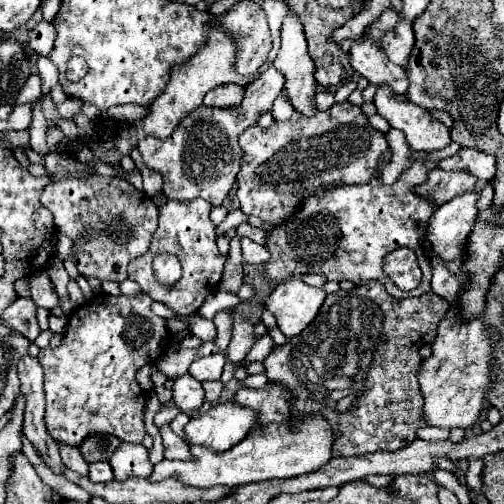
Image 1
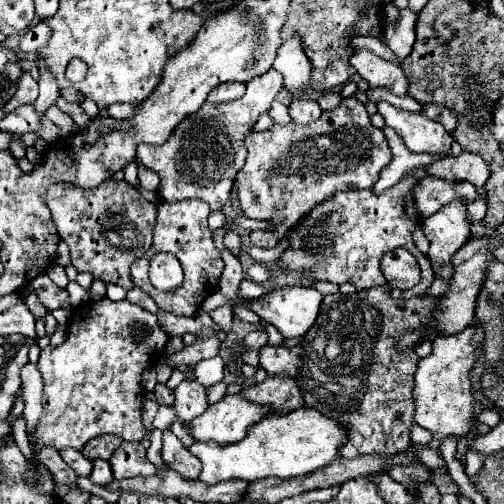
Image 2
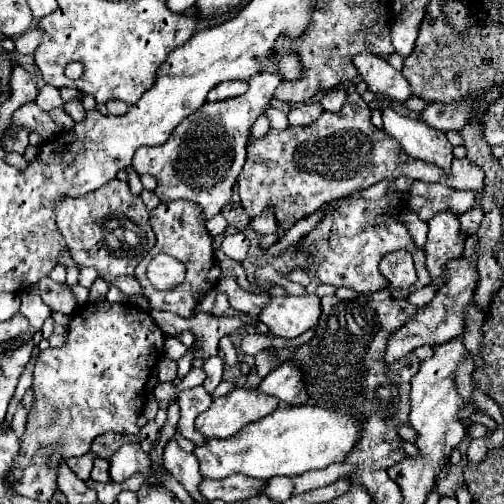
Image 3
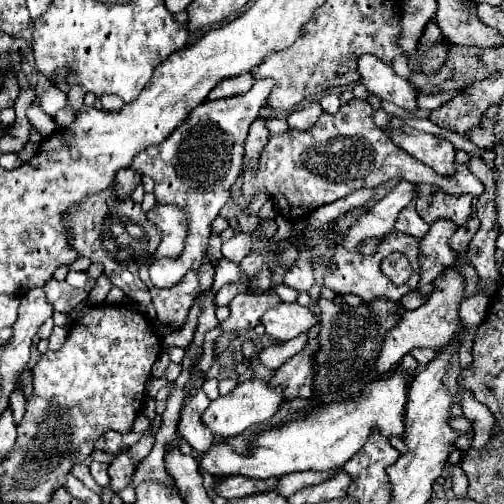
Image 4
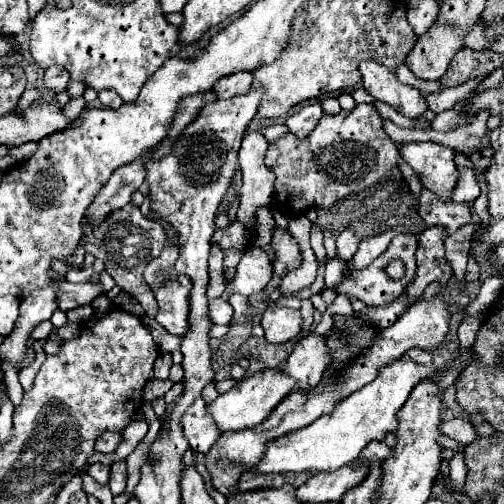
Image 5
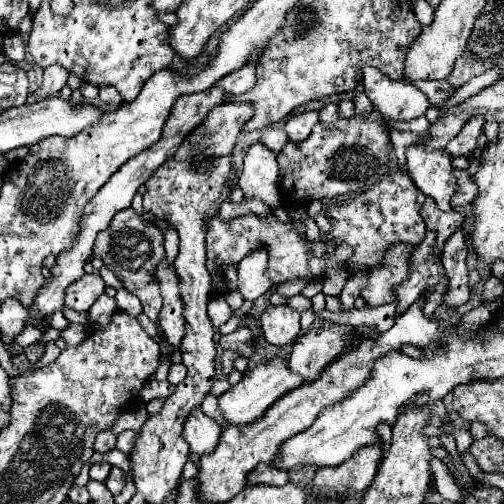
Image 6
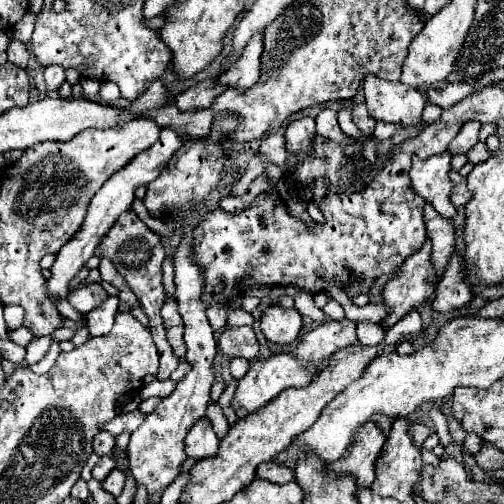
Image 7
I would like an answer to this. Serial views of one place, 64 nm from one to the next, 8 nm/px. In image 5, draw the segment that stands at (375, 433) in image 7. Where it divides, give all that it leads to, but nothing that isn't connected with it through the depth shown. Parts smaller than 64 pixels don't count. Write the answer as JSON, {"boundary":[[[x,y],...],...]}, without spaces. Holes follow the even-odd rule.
{"boundary":[[[348,464],[332,472],[318,472],[306,484],[298,488],[298,500],[302,502],[340,502],[348,488],[364,482],[368,464]]]}

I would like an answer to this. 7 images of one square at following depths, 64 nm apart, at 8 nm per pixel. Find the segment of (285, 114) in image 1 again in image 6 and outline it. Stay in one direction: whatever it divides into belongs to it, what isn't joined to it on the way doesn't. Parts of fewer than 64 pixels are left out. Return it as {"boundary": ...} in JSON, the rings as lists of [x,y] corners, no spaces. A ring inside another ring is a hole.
{"boundary":[[[274,126],[274,128],[264,130],[264,134],[262,134],[260,142],[262,142],[270,152],[274,152],[274,154],[276,154],[276,152],[280,152],[280,148],[284,148],[284,144],[288,142],[288,136],[286,136],[284,128]]]}

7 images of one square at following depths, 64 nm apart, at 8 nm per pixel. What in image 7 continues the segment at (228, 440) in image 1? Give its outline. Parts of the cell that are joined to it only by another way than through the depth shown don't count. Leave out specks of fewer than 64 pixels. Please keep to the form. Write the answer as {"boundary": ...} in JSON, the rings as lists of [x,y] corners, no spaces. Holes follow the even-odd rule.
{"boundary":[[[274,354],[274,356],[268,356],[264,360],[256,360],[252,366],[250,366],[250,372],[238,382],[238,390],[234,394],[234,402],[232,402],[232,408],[238,410],[238,408],[246,408],[248,414],[260,410],[266,402],[270,402],[272,398],[276,398],[282,390],[286,388],[304,388],[308,386],[316,376],[318,372],[324,368],[324,364],[308,364],[308,368],[304,368],[304,364],[300,364],[296,360],[294,354]]]}

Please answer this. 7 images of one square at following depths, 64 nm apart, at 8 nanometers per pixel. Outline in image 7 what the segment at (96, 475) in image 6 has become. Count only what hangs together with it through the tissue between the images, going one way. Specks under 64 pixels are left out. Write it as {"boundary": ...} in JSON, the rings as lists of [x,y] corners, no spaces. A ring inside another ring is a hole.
{"boundary":[[[104,456],[104,458],[100,458],[98,464],[92,468],[92,476],[94,476],[98,482],[102,482],[114,468],[116,468],[116,460],[114,460],[112,456]]]}

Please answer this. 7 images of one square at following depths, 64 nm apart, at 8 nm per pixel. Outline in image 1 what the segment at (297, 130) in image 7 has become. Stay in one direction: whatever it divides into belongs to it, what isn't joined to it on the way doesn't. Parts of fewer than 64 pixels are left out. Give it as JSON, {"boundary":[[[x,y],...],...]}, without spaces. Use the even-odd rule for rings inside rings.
{"boundary":[[[288,14],[284,18],[282,24],[282,46],[278,50],[278,56],[274,60],[274,66],[286,76],[286,84],[284,90],[288,92],[288,98],[294,106],[296,112],[300,112],[302,116],[312,116],[312,112],[316,112],[316,104],[314,104],[314,94],[316,94],[316,80],[314,80],[314,62],[308,54],[306,48],[306,38],[304,38],[304,28],[302,24],[296,20],[294,14]]]}

